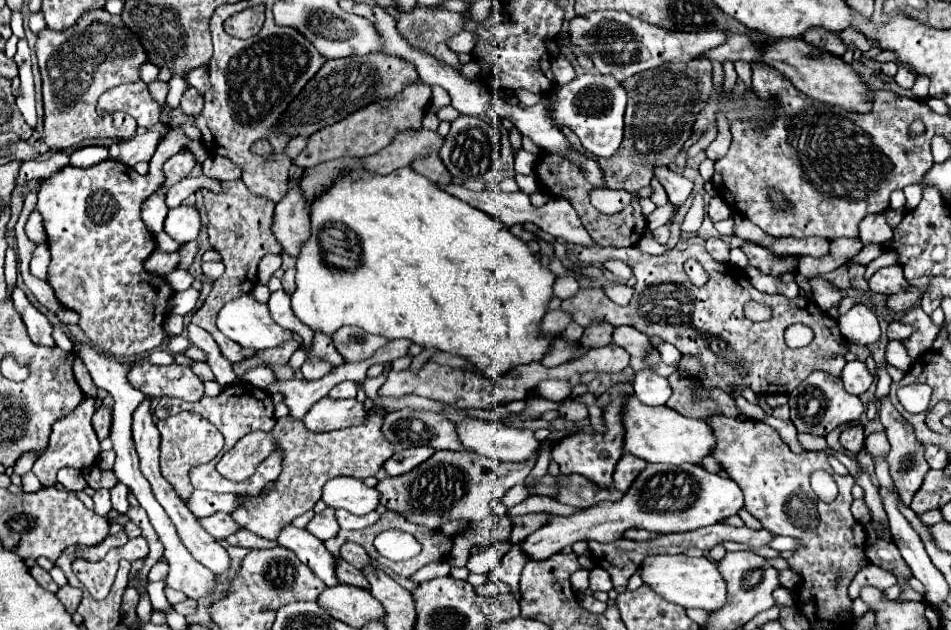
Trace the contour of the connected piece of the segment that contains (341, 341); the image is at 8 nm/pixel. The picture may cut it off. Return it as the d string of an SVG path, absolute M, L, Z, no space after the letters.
M340 327L332 335L336 351L344 357L346 363L360 363L370 359L378 349L382 349L388 339L364 333L362 329L356 327Z

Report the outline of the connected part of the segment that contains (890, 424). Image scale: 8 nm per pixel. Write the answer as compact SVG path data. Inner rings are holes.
M884 395L884 397L880 399L880 423L884 425L884 431L886 431L888 441L890 441L890 445L892 445L892 449L890 449L890 453L888 453L888 457L886 457L886 461L888 461L888 465L890 465L890 477L892 477L892 481L894 481L894 485L896 485L902 501L904 501L906 505L910 505L912 493L916 493L916 489L922 485L926 473L930 471L930 465L928 465L926 459L924 459L924 443L920 443L920 441L916 439L914 427L894 409L894 405L892 405L892 401L890 401L888 395Z

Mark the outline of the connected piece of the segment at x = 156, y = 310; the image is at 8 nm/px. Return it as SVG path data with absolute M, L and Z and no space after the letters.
M170 129L170 133L162 139L152 157L152 171L148 171L148 175L136 173L136 181L130 177L130 169L126 165L108 159L88 169L78 169L72 165L62 167L60 171L44 179L40 185L36 209L42 213L52 253L52 261L48 267L48 283L64 307L80 313L78 325L94 343L94 347L104 355L134 357L152 351L166 339L162 323L166 315L166 303L174 291L160 275L150 275L142 267L146 257L156 249L156 241L140 219L140 205L162 185L162 165L182 147L190 149L198 163L204 163L204 159L210 155L202 141L190 141L178 129Z

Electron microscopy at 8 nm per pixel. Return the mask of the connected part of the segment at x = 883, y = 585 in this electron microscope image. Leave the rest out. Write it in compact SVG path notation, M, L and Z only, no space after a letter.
M870 563L856 573L856 577L852 579L852 583L848 587L848 593L854 593L854 599L856 599L858 593L860 593L860 587L864 587L864 585L874 585L874 587L884 591L884 589L892 587L894 583L896 583L896 577L892 573L888 573L888 571Z

